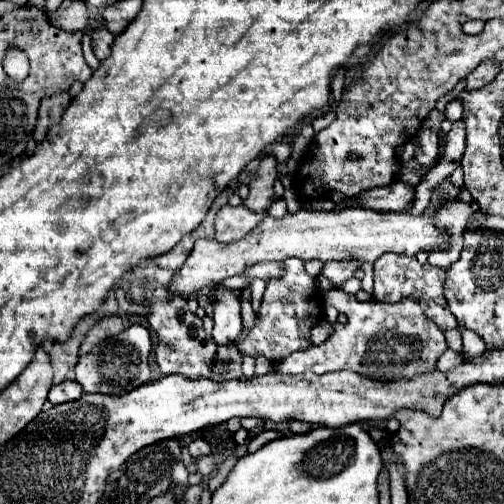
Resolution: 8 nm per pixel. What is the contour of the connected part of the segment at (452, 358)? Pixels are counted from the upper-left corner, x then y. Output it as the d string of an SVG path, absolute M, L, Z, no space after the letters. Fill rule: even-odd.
M446 350L446 352L440 356L440 360L438 360L438 370L442 370L442 372L450 372L450 370L458 368L462 362L464 362L464 360L462 360L462 356L460 356L458 352L454 352L454 350Z

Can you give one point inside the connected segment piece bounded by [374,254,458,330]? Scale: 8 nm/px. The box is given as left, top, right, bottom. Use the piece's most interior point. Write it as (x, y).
(395, 277)

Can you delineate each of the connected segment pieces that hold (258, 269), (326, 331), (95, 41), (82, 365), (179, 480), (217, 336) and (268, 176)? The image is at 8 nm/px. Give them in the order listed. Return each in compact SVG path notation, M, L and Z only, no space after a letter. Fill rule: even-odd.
M260 262L260 264L252 266L252 268L248 266L242 276L246 276L248 282L252 284L252 280L256 280L256 278L268 280L268 278L274 278L274 276L278 278L280 274L282 274L282 264L278 264L278 262Z
M324 322L324 324L316 324L314 328L312 328L312 344L320 344L322 340L326 340L328 336L330 336L330 332L332 332L332 326L328 324L328 322Z
M104 26L94 28L94 30L90 32L90 36L92 36L92 50L94 50L96 58L98 58L98 60L104 60L106 54L110 54L110 46L112 46L114 36L112 36Z
M134 324L124 332L120 332L118 336L100 342L98 348L94 348L90 354L80 356L76 364L76 382L82 384L84 392L102 392L102 394L130 392L150 380L150 368L148 368L150 350L152 350L150 332L144 326Z
M184 464L174 466L172 482L174 482L174 486L188 486L188 470L184 468Z
M216 290L216 306L214 306L214 330L212 338L218 346L232 344L242 332L240 320L240 292L236 290Z
M266 156L260 164L260 170L250 182L250 196L244 200L244 206L252 214L266 214L270 204L274 204L274 180L276 180L276 160Z

